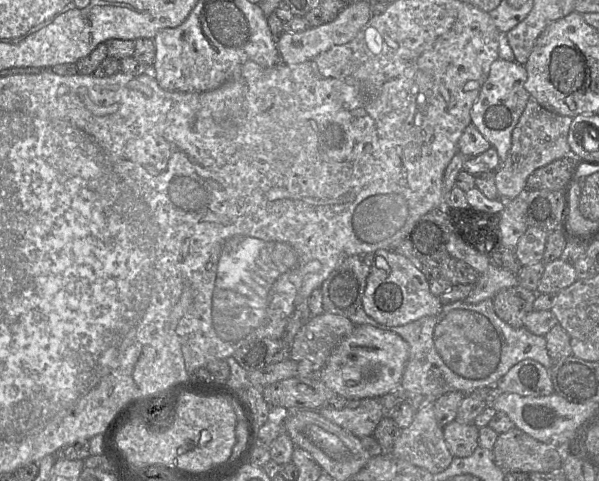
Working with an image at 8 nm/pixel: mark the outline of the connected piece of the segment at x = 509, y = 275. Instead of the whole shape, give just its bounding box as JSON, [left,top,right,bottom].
[464,264,518,304]

